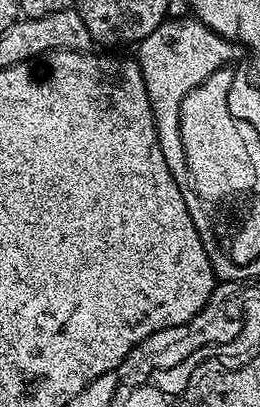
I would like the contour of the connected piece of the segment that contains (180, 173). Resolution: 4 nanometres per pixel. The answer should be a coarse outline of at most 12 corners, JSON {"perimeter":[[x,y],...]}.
{"perimeter":[[194,16],[137,46],[165,163],[186,188],[183,100],[230,66],[236,42]]}

